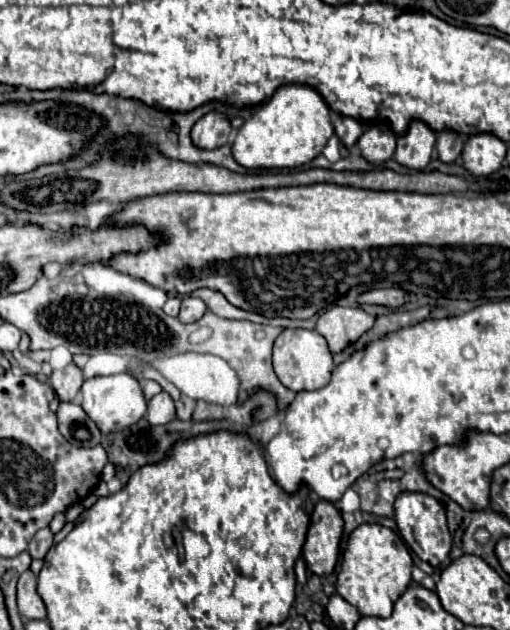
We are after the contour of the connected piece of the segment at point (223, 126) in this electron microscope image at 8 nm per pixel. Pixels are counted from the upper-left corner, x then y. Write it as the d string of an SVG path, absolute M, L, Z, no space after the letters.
M210 111L200 121L196 121L192 129L192 141L202 149L216 149L228 143L230 133L232 133L230 119L222 113Z

